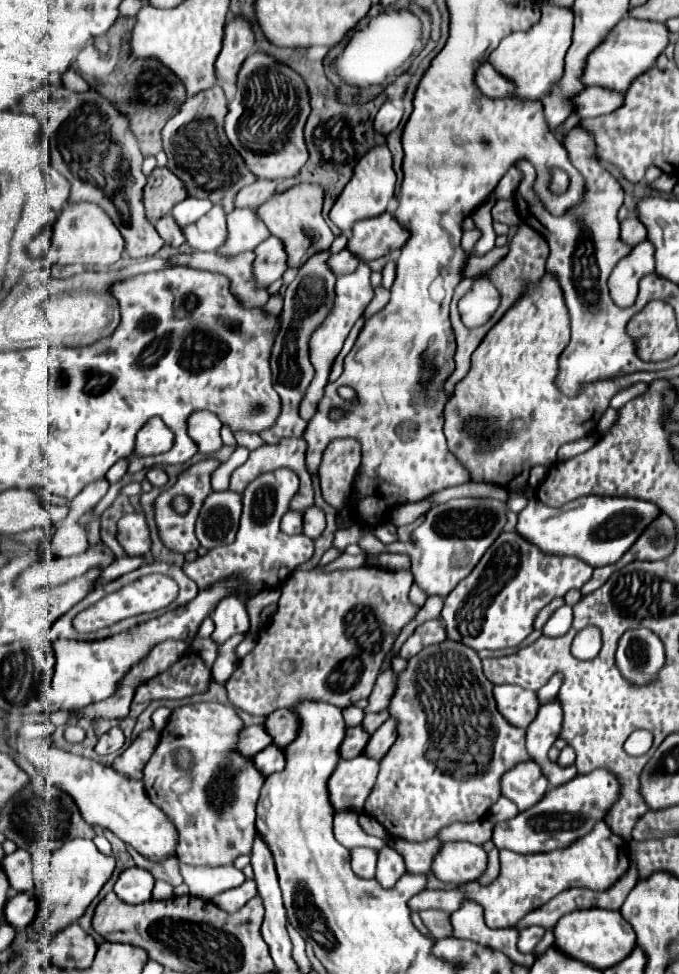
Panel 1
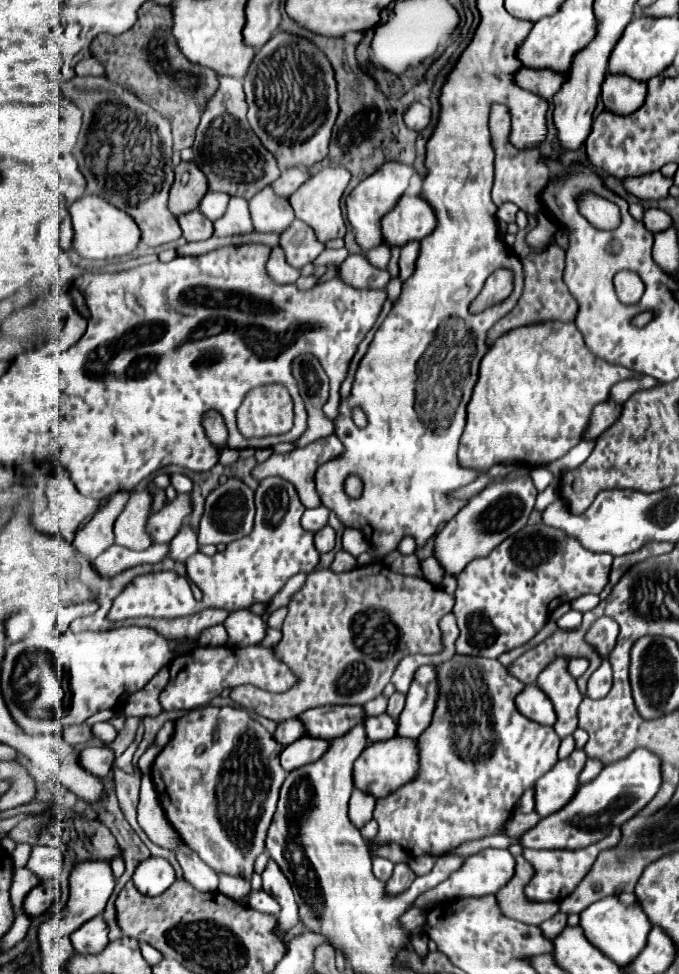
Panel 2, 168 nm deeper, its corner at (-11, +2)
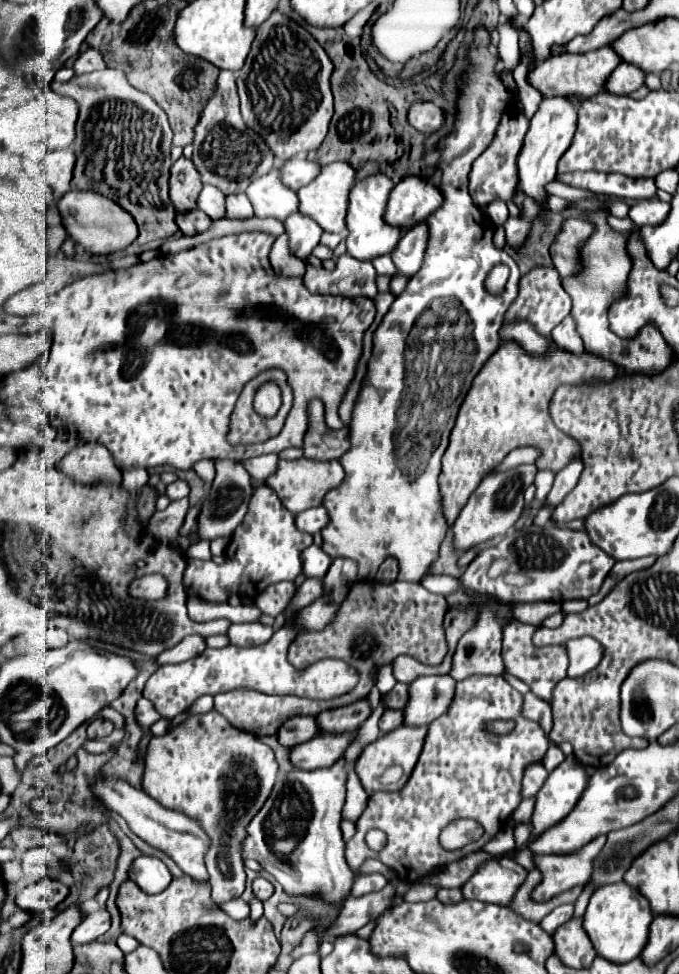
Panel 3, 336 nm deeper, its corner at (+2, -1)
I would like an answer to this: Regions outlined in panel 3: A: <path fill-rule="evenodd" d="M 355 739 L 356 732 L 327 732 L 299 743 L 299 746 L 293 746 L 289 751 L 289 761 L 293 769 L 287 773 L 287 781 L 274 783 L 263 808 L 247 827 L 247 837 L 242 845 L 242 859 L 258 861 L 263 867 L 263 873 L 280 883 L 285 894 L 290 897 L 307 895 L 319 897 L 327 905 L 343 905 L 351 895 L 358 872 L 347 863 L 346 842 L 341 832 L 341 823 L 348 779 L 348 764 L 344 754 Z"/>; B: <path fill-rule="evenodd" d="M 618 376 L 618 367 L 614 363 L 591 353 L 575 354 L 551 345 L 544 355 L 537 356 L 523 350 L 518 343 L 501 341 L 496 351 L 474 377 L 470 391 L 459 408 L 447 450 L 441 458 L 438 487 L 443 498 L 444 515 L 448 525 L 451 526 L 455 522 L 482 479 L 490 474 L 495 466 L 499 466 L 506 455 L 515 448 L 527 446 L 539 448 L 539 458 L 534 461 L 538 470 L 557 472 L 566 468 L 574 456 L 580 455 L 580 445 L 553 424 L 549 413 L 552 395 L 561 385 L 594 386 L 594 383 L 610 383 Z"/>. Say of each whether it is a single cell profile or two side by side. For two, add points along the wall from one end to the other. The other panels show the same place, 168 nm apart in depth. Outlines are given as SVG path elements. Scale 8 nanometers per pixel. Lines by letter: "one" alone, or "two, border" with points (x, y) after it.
A: two, border (343, 756), (332, 765), (313, 770), (293, 768)
B: one

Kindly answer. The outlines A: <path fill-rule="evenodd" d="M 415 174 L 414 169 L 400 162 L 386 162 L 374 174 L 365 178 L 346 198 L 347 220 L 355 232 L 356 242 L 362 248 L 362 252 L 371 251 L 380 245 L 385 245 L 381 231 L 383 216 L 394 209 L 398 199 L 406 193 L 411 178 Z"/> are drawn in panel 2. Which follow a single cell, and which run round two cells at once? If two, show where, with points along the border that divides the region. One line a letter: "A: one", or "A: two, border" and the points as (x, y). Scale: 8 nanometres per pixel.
A: one

